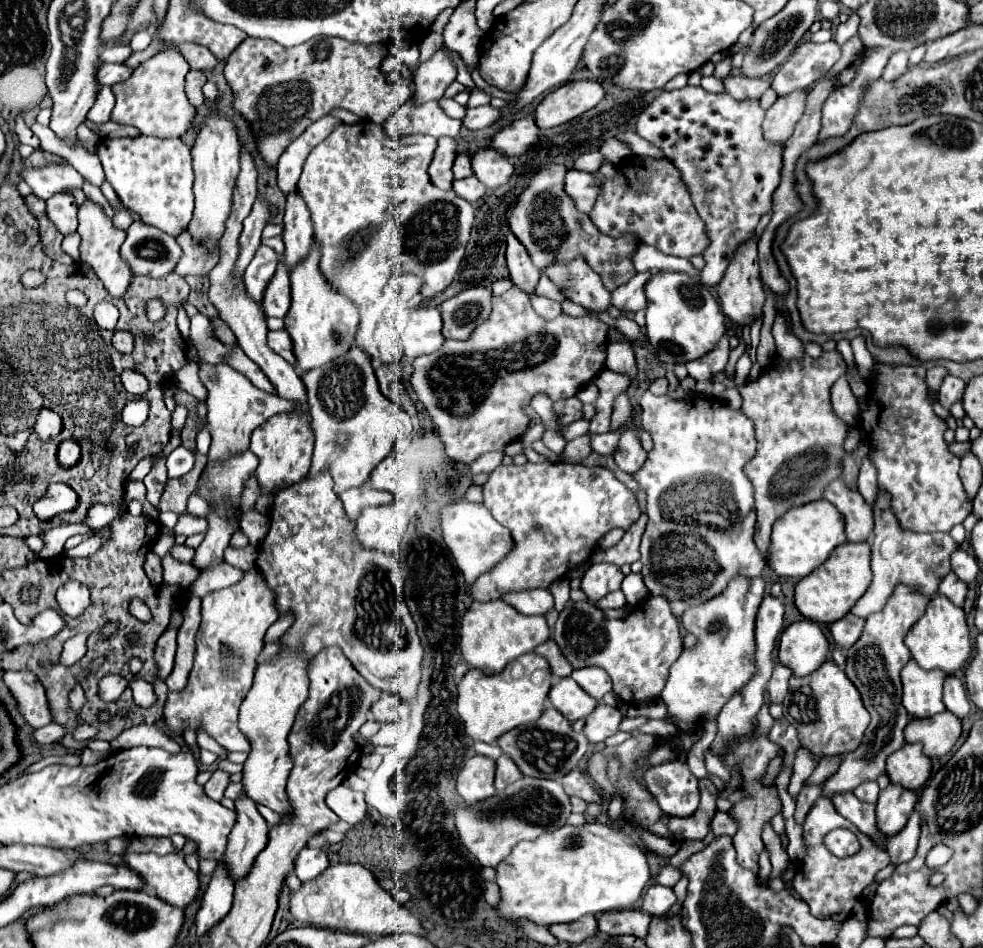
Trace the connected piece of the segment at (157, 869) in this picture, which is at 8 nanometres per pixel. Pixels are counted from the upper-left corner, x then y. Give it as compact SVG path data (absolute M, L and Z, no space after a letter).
M136 854L126 856L124 862L136 870L148 886L152 886L162 900L172 906L190 906L200 892L198 872L190 870L182 854L156 856L156 854Z

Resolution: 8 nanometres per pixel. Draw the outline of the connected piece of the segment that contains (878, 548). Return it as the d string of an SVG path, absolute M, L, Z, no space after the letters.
M878 490L878 500L874 506L874 542L872 542L872 584L864 592L864 596L850 610L854 616L868 618L872 612L884 608L888 596L894 586L904 582L908 586L920 588L920 592L934 596L940 580L950 572L950 554L958 544L950 538L950 534L912 534L904 532L890 510L888 494Z

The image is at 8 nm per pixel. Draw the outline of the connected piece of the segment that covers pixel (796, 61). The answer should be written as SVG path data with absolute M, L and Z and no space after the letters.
M830 40L824 44L814 42L800 42L796 52L778 68L778 72L772 78L772 88L776 90L776 96L788 96L796 90L806 88L814 80L818 80L822 74L826 74L842 56L840 46Z

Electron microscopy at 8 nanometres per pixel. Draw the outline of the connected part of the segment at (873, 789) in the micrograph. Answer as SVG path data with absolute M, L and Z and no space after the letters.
M864 782L864 784L860 784L860 788L854 790L854 794L856 794L860 800L870 802L870 804L876 804L878 792L880 792L880 788L878 788L876 782Z

